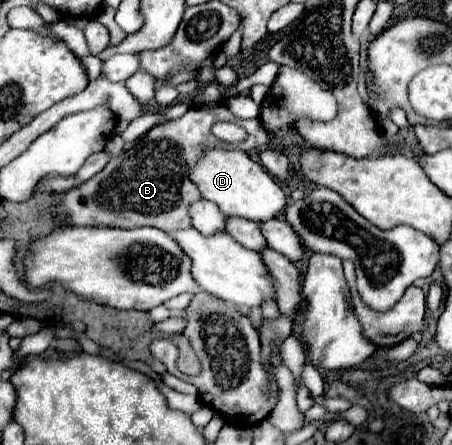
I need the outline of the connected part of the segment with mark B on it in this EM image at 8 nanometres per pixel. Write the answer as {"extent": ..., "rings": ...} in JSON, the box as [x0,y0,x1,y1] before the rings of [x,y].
{"extent":[60,103,268,233],"rings":[[[224,103],[214,107],[190,107],[180,119],[166,121],[150,129],[144,137],[140,137],[132,149],[122,151],[118,157],[110,159],[110,163],[86,183],[62,193],[60,197],[60,217],[62,221],[72,221],[82,227],[158,227],[166,233],[174,233],[178,229],[190,229],[188,207],[194,201],[200,201],[202,195],[198,187],[190,181],[190,169],[198,163],[198,157],[206,149],[226,149],[222,141],[218,141],[210,129],[218,121],[232,121],[242,125],[248,131],[248,139],[242,145],[236,145],[242,151],[252,151],[262,141],[268,139],[260,119],[238,119],[230,113]]]}

